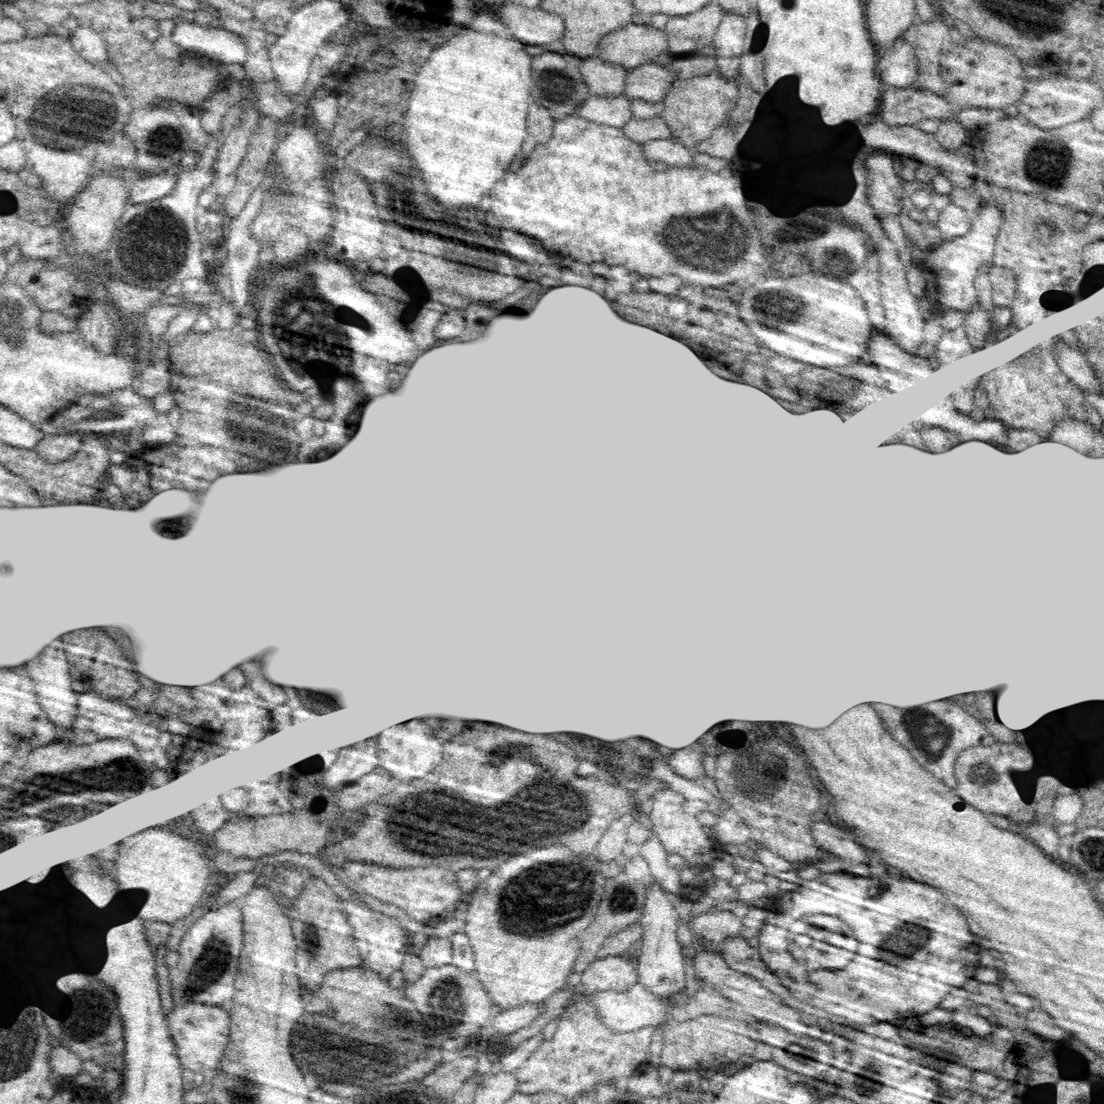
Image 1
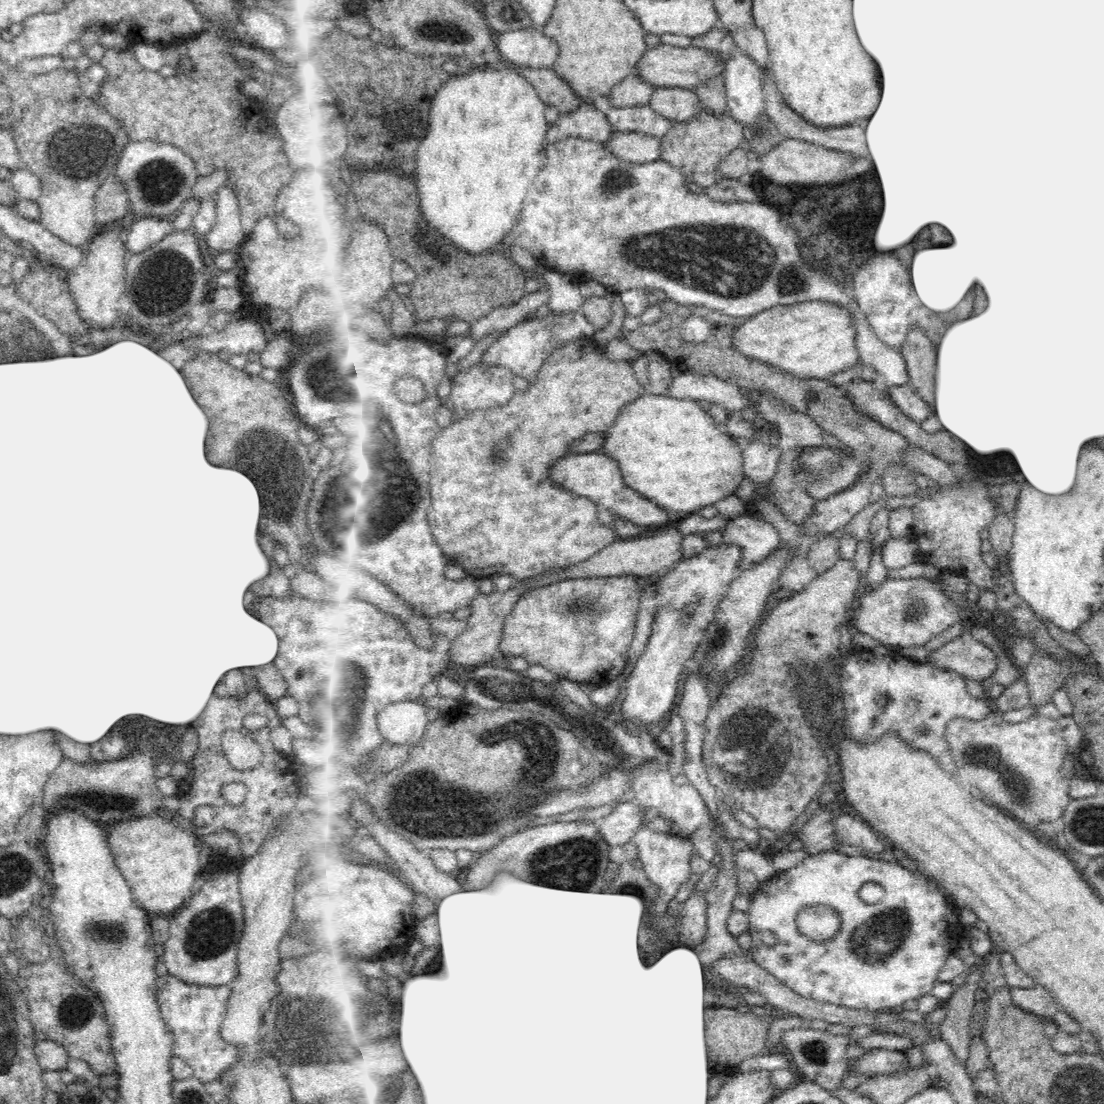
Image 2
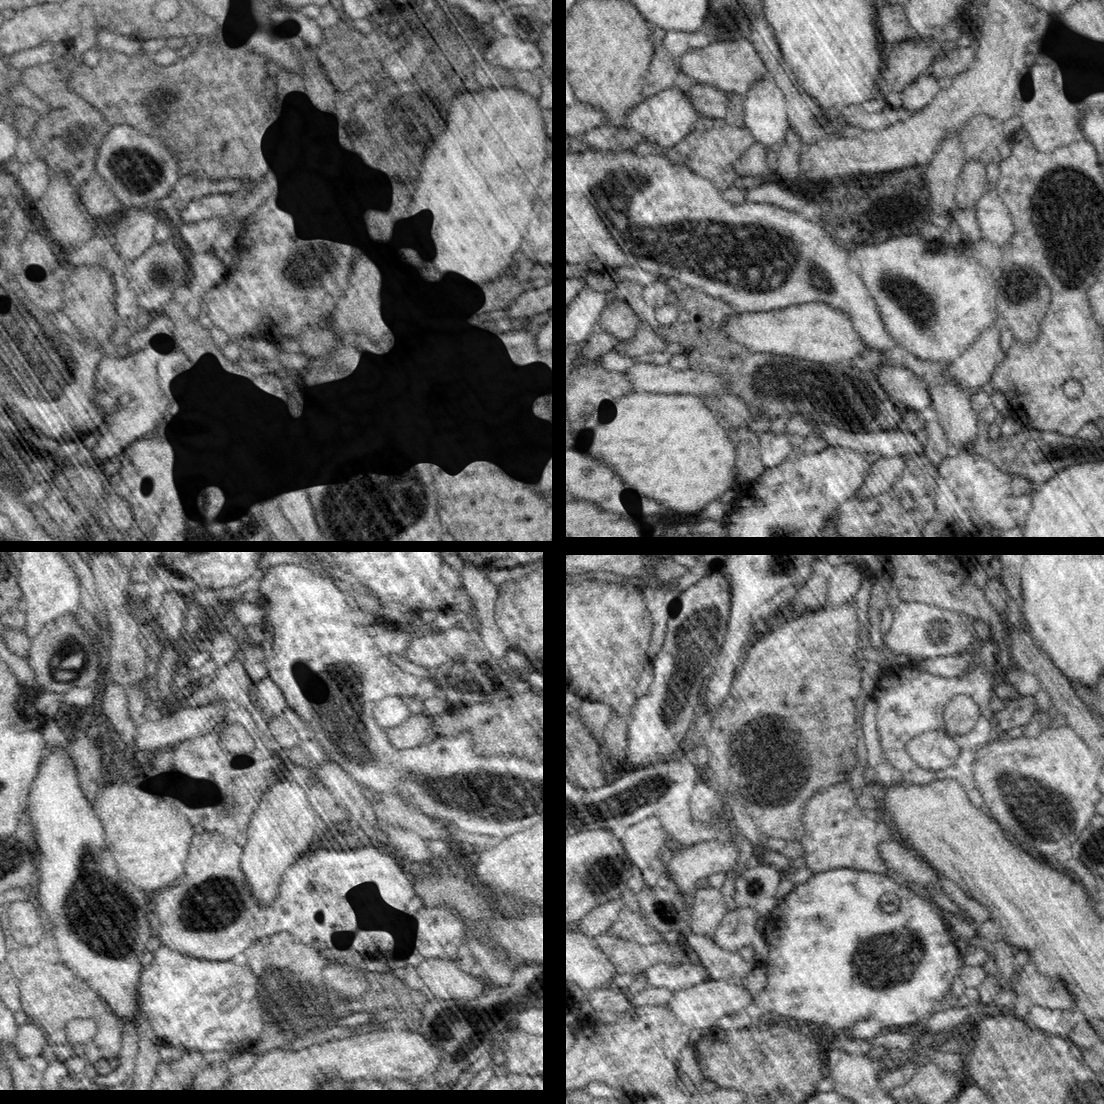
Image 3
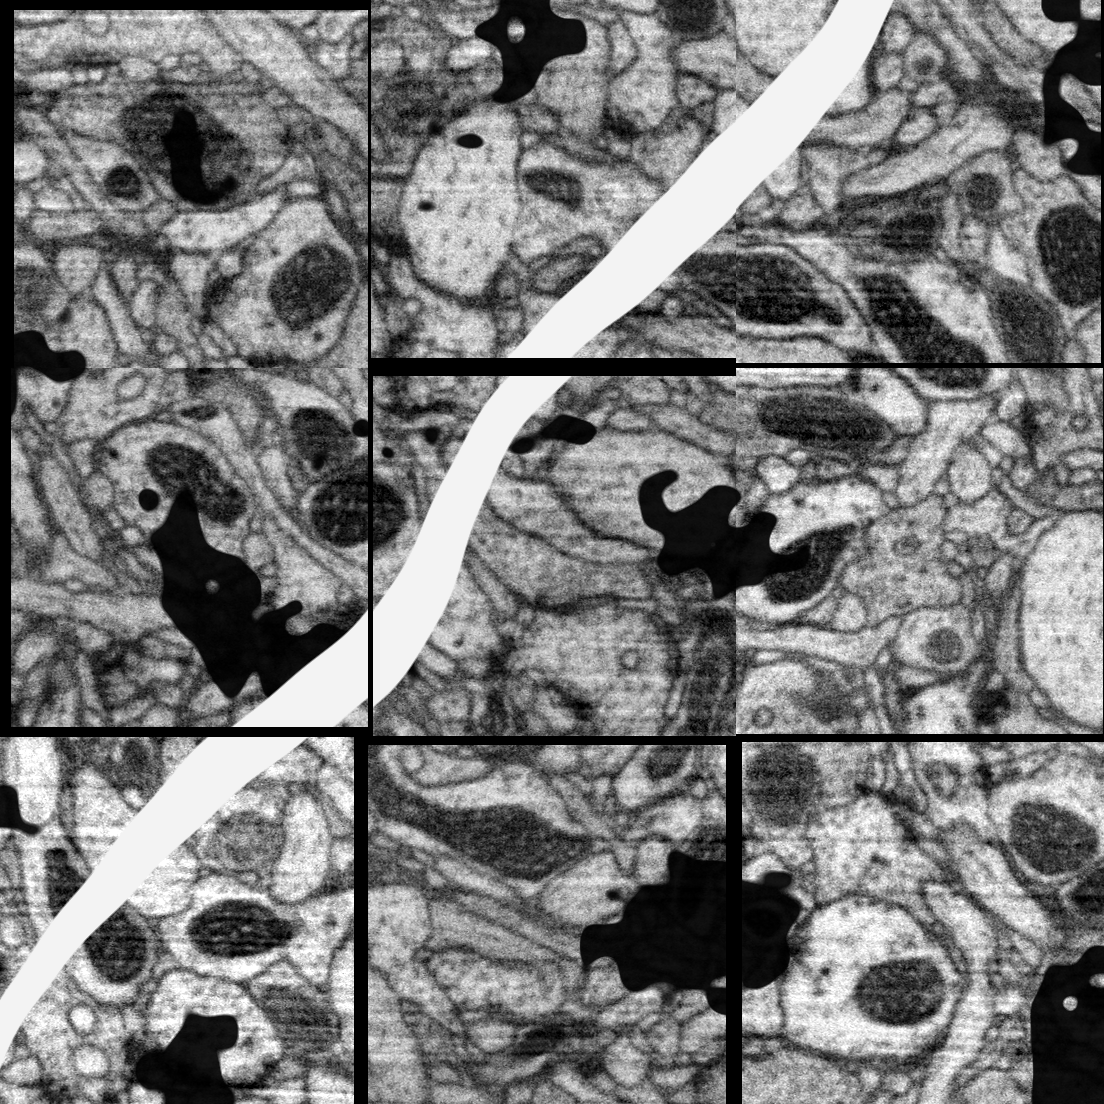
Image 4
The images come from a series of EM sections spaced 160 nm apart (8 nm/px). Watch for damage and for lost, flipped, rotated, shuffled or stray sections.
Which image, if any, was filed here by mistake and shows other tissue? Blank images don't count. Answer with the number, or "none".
none

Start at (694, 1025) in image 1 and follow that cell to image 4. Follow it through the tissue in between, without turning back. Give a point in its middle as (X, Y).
(784, 1101)

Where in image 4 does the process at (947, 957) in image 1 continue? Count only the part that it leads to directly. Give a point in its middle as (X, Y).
(866, 982)

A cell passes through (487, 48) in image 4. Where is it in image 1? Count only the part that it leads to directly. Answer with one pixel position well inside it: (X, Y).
(531, 27)

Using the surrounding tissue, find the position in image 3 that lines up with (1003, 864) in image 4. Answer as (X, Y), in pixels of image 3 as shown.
(989, 842)

